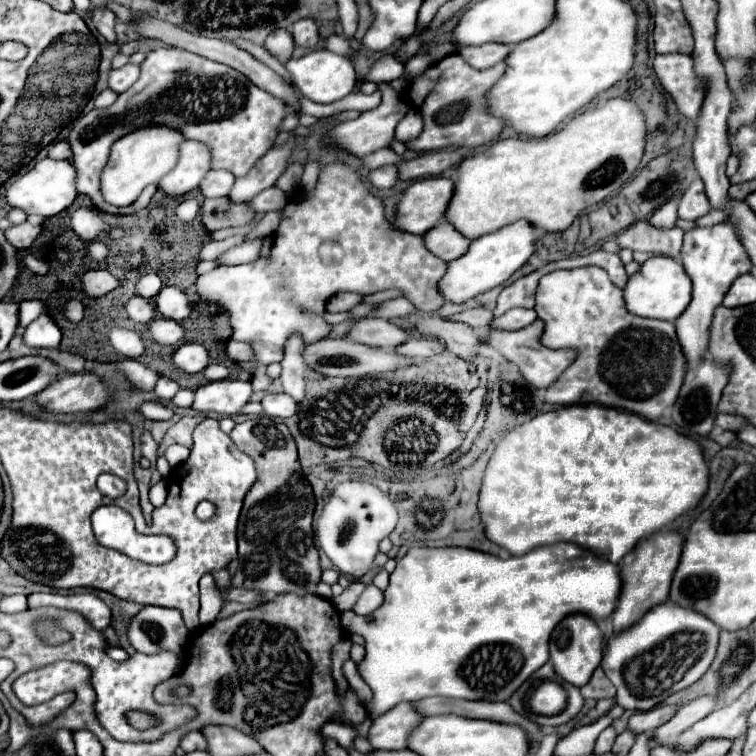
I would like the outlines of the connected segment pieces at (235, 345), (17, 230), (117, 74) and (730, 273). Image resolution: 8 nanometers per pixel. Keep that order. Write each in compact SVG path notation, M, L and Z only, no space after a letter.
M228 341L226 345L226 353L232 361L244 361L244 359L252 359L252 349L248 343L238 343L238 341Z
M22 223L16 227L10 227L4 231L6 241L12 243L16 249L28 249L32 245L32 241L36 239L36 235L40 235L40 227L34 227L30 223Z
M124 65L120 69L112 69L108 75L108 87L116 93L126 91L140 75L140 67L138 65Z
M718 223L712 227L696 227L696 229L684 233L682 265L692 281L692 301L686 307L686 311L676 319L676 333L678 333L680 345L684 347L688 367L692 367L692 363L696 363L696 359L706 355L708 327L712 323L712 311L722 303L732 281L738 275L748 273L752 263L744 251L744 247L736 239L732 227L728 227L728 223Z

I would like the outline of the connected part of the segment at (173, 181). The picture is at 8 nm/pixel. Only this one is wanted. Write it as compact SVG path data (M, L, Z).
M184 141L180 145L176 167L158 181L158 189L166 197L182 197L184 193L198 187L208 169L208 147L196 141Z

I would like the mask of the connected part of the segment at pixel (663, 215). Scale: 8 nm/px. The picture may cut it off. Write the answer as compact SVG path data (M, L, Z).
M672 197L668 203L664 203L652 217L652 225L656 227L674 227L676 219L678 219L678 197Z

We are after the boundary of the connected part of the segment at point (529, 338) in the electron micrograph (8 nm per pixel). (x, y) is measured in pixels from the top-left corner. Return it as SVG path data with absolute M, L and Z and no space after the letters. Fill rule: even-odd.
M536 319L532 325L524 327L524 329L516 329L516 331L504 331L504 329L494 329L494 327L488 327L488 335L484 337L484 345L488 347L494 347L496 351L500 351L508 361L516 363L520 373L524 375L524 379L538 387L538 389L544 389L548 387L550 383L556 381L556 377L564 371L564 367L568 367L568 363L572 363L574 359L574 351L554 351L554 349L548 349L540 343L540 337L542 337L542 331L544 331L544 323L540 319Z

